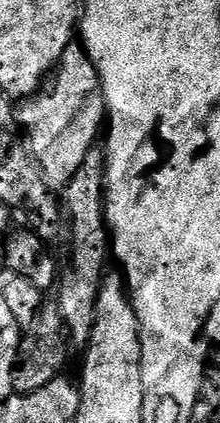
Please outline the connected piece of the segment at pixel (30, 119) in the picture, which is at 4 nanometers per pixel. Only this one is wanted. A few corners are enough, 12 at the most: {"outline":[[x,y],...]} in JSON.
{"outline":[[67,48],[20,126],[50,188],[79,173],[106,119],[96,64]]}

